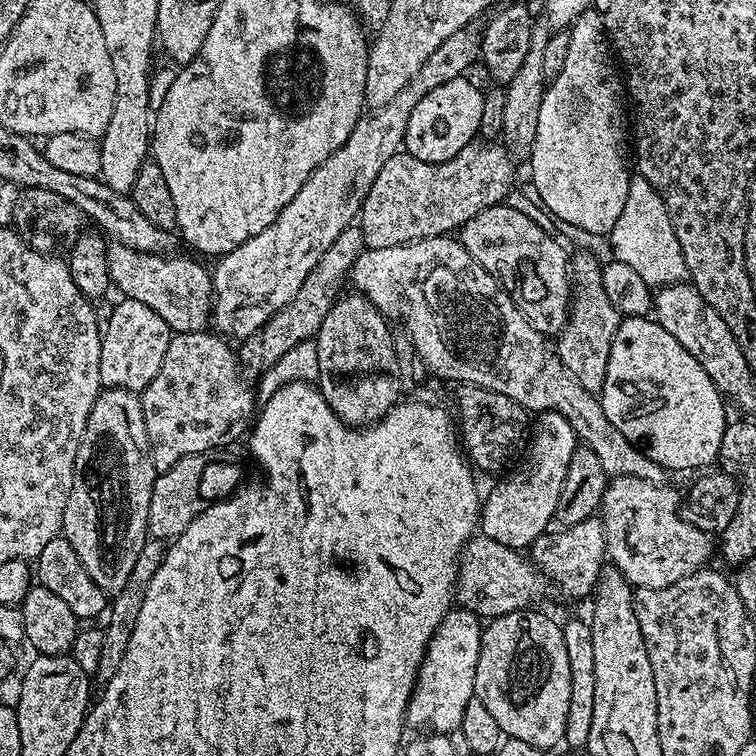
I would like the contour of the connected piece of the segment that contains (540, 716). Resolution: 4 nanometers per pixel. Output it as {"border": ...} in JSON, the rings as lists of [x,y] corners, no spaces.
{"border":[[[540,610],[511,612],[489,619],[483,625],[478,670],[474,674],[474,696],[490,710],[505,737],[551,750],[563,741],[566,718],[570,714],[570,661],[566,658],[563,627],[536,611]]]}

